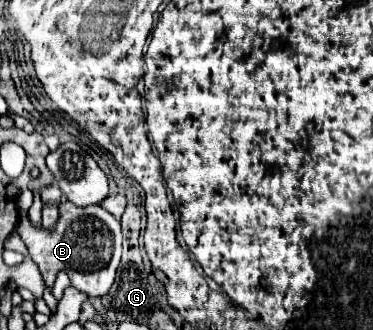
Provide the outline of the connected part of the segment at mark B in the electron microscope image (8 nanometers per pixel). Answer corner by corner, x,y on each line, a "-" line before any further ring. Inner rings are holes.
61,202
59,218
53,228
33,226
29,214
23,214
17,232
25,242
29,256
39,266
47,288
51,288
51,272
65,272
71,278
71,284
89,296
101,298
109,292
121,262
121,224
101,206
79,208
71,202

